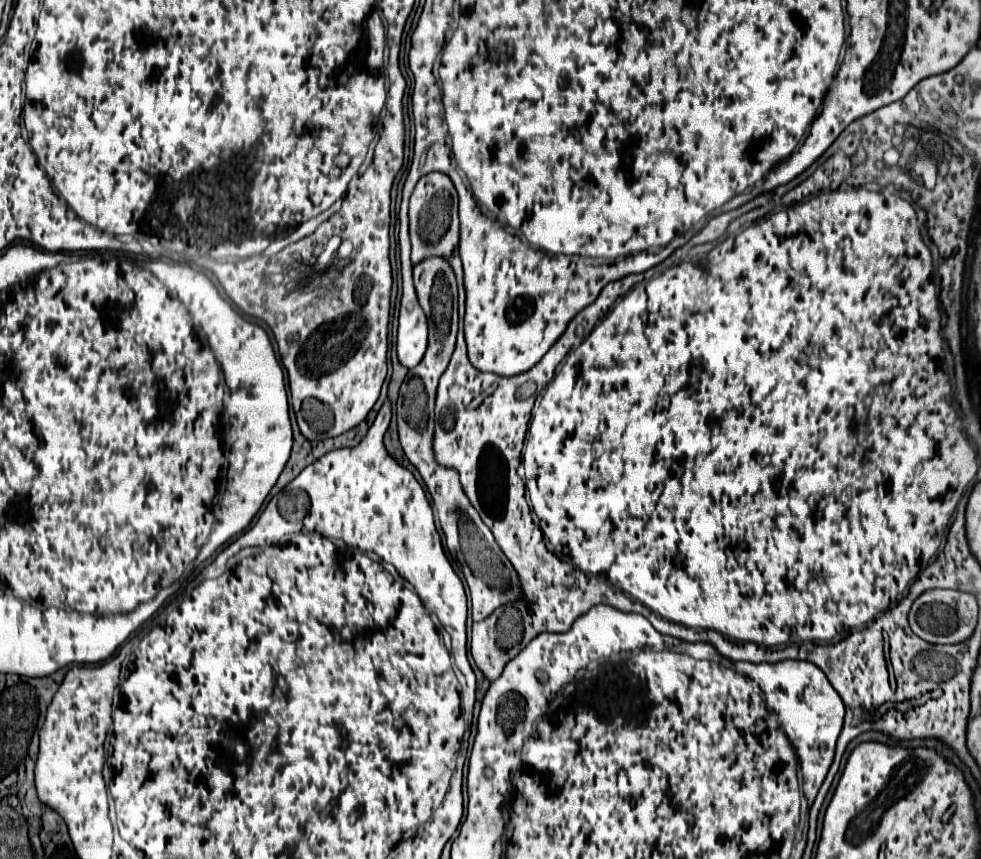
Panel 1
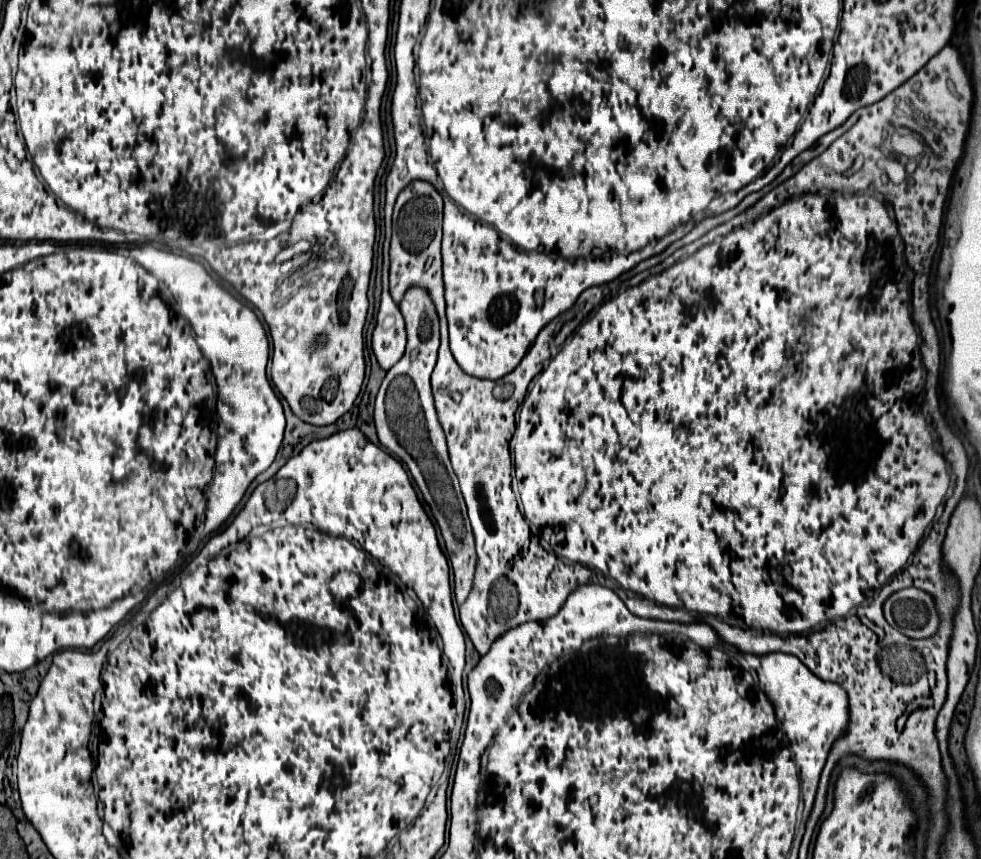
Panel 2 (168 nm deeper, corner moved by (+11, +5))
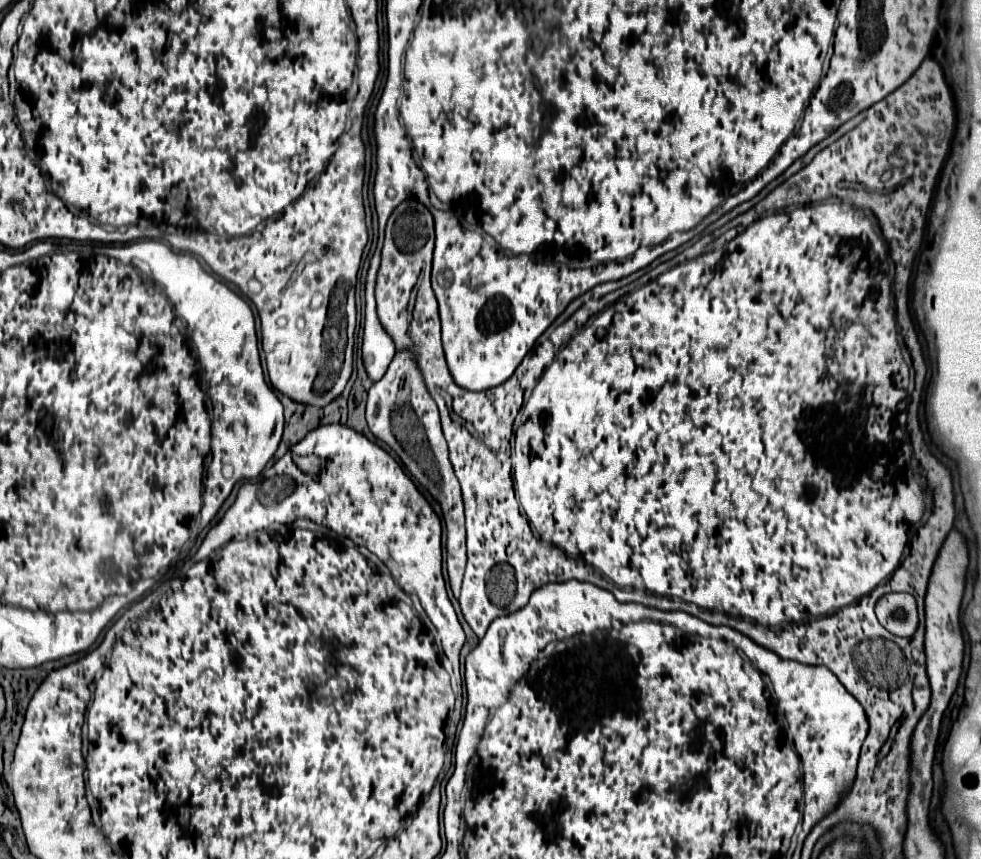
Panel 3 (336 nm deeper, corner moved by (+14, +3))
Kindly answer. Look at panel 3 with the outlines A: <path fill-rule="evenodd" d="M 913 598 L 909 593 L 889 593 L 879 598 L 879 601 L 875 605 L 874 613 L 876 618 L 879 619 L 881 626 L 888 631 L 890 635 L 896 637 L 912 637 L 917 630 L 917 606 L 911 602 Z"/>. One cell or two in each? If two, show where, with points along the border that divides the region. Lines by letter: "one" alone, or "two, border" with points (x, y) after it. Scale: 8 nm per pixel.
A: one

